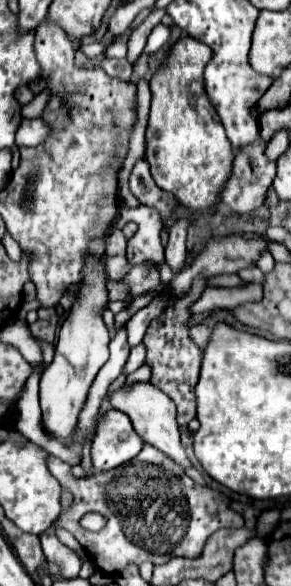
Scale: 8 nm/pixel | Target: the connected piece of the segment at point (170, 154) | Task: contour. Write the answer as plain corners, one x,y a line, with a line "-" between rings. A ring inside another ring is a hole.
187,36
177,40
151,78
151,112
145,134
145,160
151,164
155,184
175,194
191,212
207,212
219,202
219,192
231,176
233,150
225,128
205,94
203,70
211,50

